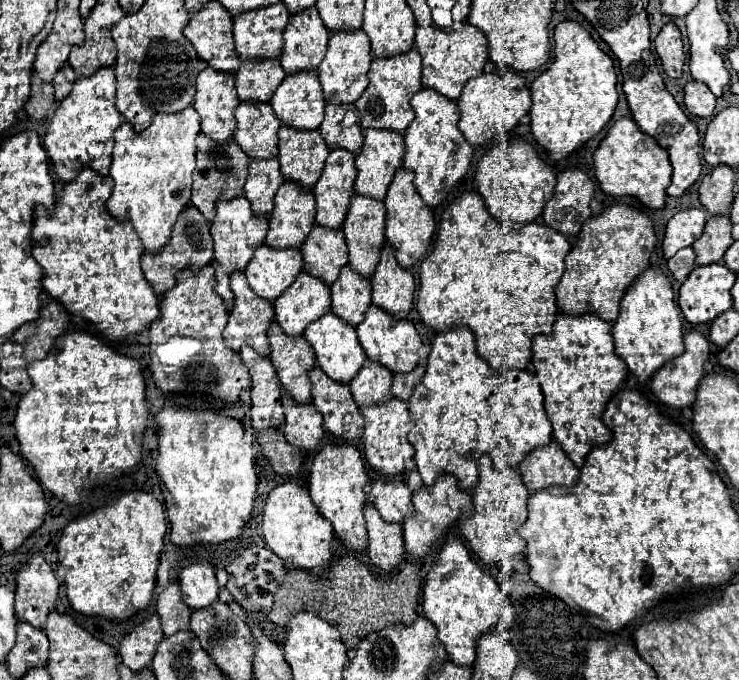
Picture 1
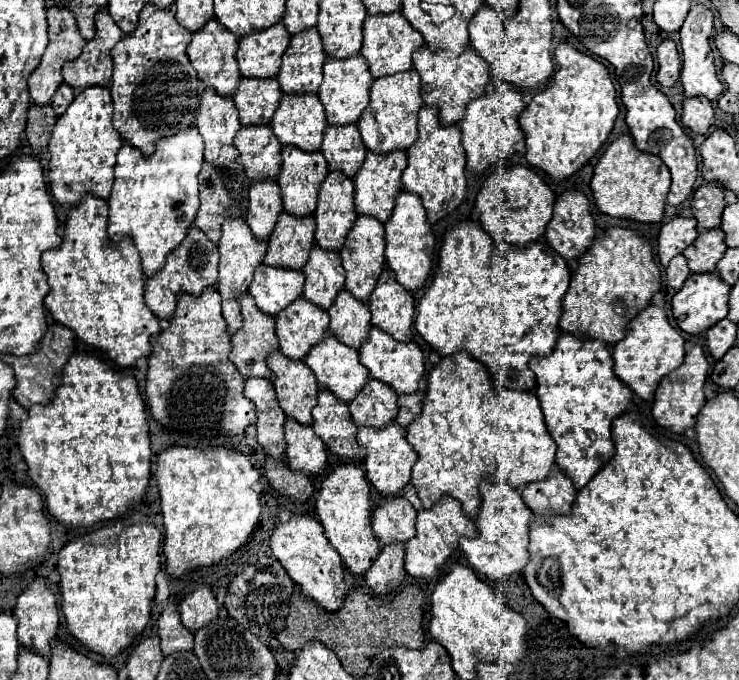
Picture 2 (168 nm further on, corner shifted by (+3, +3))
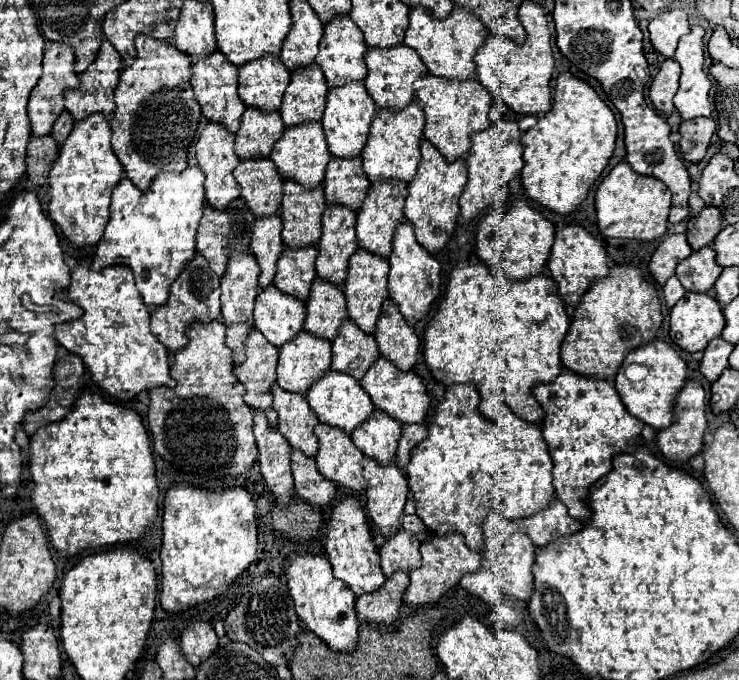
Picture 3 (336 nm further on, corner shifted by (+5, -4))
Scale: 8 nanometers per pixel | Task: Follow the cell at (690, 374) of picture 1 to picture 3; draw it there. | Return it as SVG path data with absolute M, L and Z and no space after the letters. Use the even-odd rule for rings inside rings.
M685 380L683 388L675 396L675 408L673 408L673 422L669 428L663 428L657 432L657 446L669 460L685 462L703 448L703 434L707 428L705 418L705 390L699 380Z

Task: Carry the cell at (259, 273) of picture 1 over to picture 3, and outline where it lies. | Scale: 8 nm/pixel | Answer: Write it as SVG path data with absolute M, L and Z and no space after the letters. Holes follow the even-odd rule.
M269 284L259 290L253 316L255 326L263 332L263 336L279 348L303 328L305 302L291 294L283 294L277 286Z

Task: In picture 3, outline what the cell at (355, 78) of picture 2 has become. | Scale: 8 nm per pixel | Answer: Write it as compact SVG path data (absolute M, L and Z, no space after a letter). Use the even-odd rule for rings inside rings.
M347 82L343 86L329 88L327 106L325 106L323 120L321 120L323 130L325 130L325 138L329 144L329 152L333 156L341 156L341 158L359 156L363 150L363 144L367 142L369 126L371 126L375 112L377 112L377 104L369 96L363 82Z

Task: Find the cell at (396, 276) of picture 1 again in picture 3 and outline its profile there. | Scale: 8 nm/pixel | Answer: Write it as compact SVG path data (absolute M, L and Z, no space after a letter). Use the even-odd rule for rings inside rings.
M387 298L381 306L373 336L379 344L379 352L389 356L397 368L413 368L419 354L419 338L391 298Z

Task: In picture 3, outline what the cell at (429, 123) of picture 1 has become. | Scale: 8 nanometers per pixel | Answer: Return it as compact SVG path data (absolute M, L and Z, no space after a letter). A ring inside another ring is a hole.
M421 140L421 162L415 178L409 182L409 194L405 200L405 218L413 224L417 242L427 248L431 254L441 250L451 238L457 216L459 216L459 196L467 182L465 160L457 158L455 162L447 162L445 156L427 140Z

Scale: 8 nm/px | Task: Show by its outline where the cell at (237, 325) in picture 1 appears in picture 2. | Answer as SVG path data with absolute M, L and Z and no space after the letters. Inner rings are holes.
M245 293L241 299L241 315L243 315L243 327L231 337L233 343L233 351L229 353L229 359L235 363L235 367L239 369L239 373L249 379L249 377L263 377L267 381L273 383L273 373L269 373L267 367L267 357L269 353L277 351L277 335L275 335L275 319L261 313L253 301L253 297L249 293Z

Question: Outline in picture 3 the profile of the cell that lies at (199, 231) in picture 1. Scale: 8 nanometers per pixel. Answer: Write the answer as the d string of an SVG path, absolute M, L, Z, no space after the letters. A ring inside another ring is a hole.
M195 252L193 260L183 268L179 278L171 284L171 292L165 304L151 310L151 332L169 352L175 352L177 348L183 348L187 342L185 330L191 322L211 322L219 318L219 276L211 270L207 258L203 258L201 252Z

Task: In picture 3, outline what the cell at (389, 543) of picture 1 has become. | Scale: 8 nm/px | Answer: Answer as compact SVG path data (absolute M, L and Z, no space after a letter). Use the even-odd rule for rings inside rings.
M397 570L375 592L361 594L355 604L359 618L371 620L375 624L381 624L381 622L391 624L399 614L407 584L409 584L409 574Z

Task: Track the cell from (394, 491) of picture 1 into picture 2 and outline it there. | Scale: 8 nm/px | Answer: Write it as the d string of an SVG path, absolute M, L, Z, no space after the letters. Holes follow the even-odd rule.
M387 497L373 513L373 531L381 545L407 543L415 537L417 511L405 497Z

